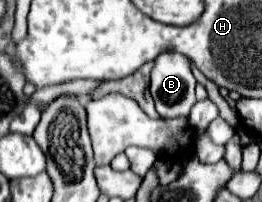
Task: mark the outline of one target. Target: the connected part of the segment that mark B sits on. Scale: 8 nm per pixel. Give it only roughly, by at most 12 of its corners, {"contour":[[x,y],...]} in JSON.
{"contour":[[163,52],[151,72],[161,118],[189,116],[195,76],[189,58]]}

